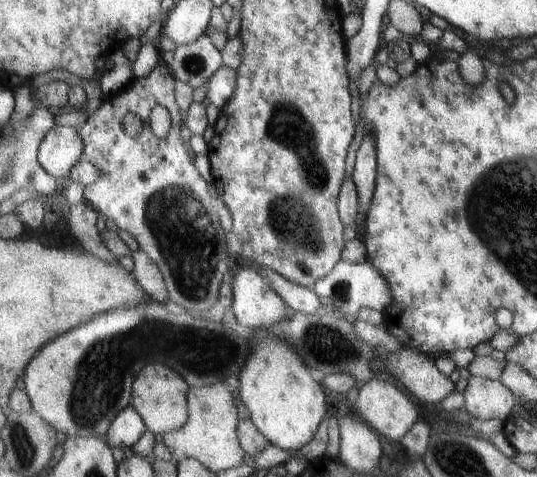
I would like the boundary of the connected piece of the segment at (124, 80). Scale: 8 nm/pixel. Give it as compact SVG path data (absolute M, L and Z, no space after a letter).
M122 49L114 50L106 58L113 60L116 65L113 70L105 71L100 88L107 94L122 93L125 87L137 79L133 68L135 62Z

